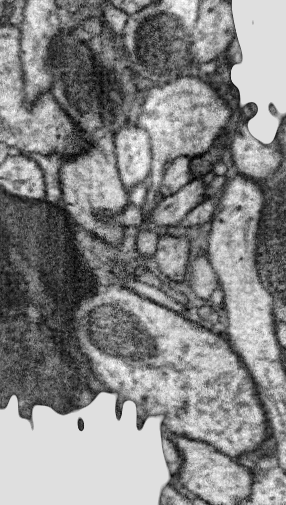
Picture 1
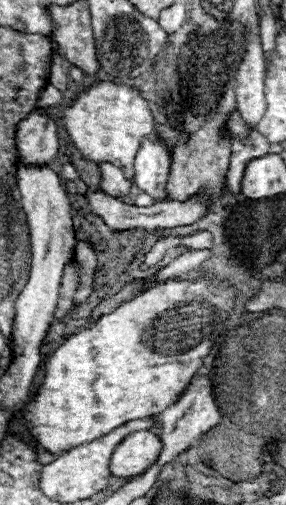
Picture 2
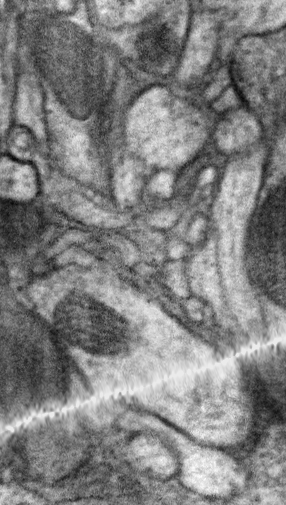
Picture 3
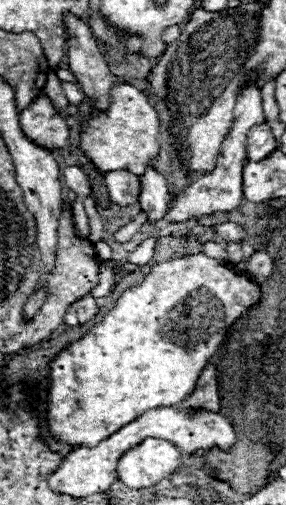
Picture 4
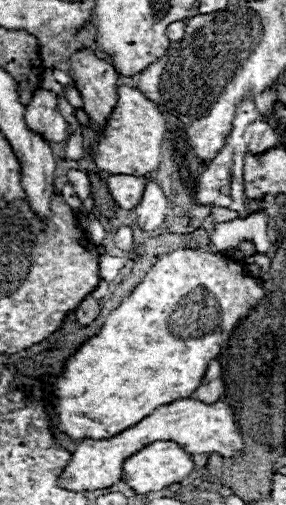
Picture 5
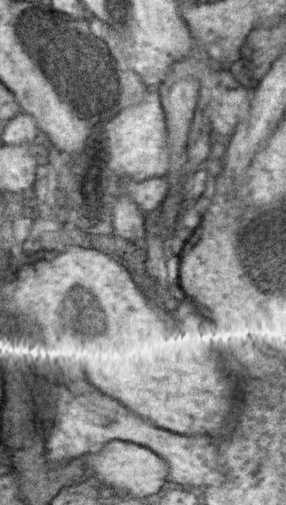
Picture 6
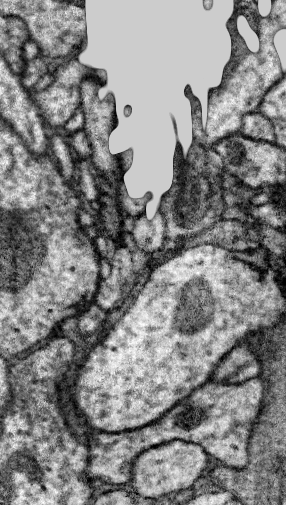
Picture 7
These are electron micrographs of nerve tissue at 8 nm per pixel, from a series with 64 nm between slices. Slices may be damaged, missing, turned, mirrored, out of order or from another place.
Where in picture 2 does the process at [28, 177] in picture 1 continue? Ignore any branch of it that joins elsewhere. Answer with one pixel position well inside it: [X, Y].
[267, 177]

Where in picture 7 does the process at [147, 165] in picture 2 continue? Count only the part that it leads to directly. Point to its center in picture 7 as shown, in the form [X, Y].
[148, 231]

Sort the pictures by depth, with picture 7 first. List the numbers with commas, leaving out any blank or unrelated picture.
7, 6, 5, 4, 3, 2, 1

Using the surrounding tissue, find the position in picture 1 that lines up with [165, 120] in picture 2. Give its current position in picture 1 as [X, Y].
[120, 120]

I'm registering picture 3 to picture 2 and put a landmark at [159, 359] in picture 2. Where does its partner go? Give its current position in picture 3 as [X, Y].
[120, 361]

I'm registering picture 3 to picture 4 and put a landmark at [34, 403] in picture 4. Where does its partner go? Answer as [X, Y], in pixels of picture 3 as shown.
[257, 401]

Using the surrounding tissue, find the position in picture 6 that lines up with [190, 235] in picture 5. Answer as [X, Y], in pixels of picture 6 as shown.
[87, 235]

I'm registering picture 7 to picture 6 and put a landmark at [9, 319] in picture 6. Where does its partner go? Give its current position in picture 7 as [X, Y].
[268, 318]

